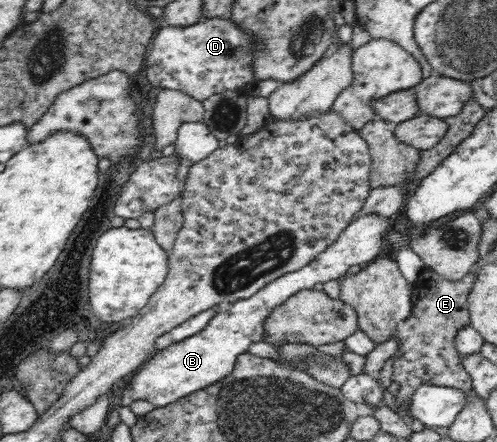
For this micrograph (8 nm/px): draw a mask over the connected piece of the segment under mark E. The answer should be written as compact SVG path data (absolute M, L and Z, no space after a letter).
M425 268L414 282L418 298L411 315L398 325L396 335L401 340L399 350L402 357L396 358L393 363L393 372L402 375L396 378L400 389L395 401L406 412L410 410L412 396L426 384L456 388L466 393L473 390L471 378L460 362L454 338L462 326L471 324L466 302L474 281L475 270L459 281L449 281Z

